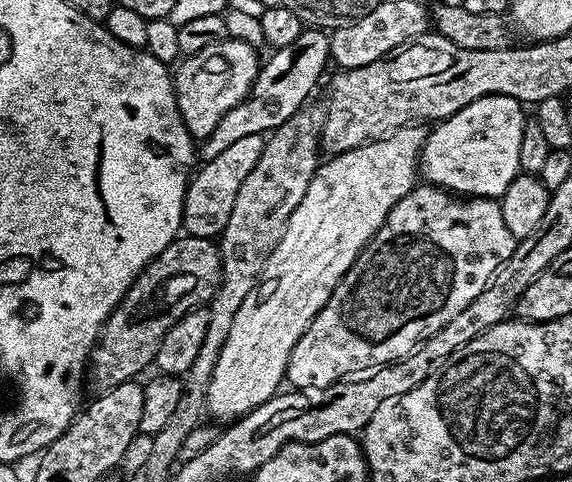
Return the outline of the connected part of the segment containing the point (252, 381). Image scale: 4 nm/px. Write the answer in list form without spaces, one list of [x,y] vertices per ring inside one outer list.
[[[423,128],[398,129],[380,141],[367,141],[362,147],[329,156],[317,168],[314,179],[310,179],[310,187],[306,187],[306,195],[302,195],[302,203],[294,207],[294,215],[290,215],[286,231],[282,239],[278,239],[278,247],[274,247],[256,290],[248,296],[246,303],[242,303],[242,307],[238,307],[238,315],[234,315],[230,339],[226,339],[210,379],[206,409],[211,416],[213,413],[223,423],[231,423],[276,396],[281,388],[280,380],[285,380],[288,360],[300,336],[320,314],[335,291],[336,284],[356,262],[356,256],[384,226],[384,220],[392,208],[410,190],[417,188],[420,155],[424,152],[426,140],[425,130],[420,129]]]

